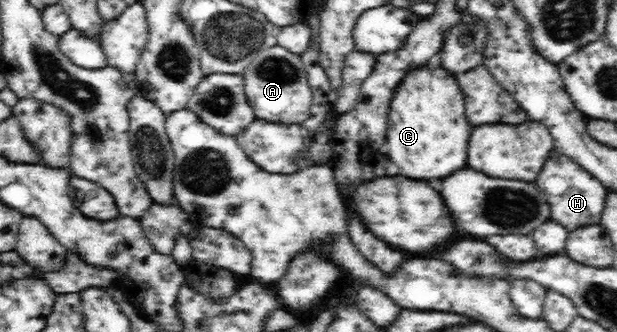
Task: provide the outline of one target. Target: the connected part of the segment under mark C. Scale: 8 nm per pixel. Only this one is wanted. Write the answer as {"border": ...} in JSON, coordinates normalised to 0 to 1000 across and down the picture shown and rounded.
{"border":[[[689,196],[682,220],[660,220],[637,274],[627,340],[627,431],[621,461],[666,539],[718,539],[757,497],[757,431],[763,377],[754,352],[747,268],[731,220]]]}

